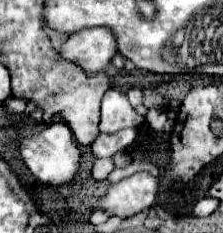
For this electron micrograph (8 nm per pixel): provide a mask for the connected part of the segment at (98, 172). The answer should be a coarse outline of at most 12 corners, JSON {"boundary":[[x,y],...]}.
{"boundary":[[111,158],[95,160],[91,176],[95,180],[105,180],[113,170]]}

